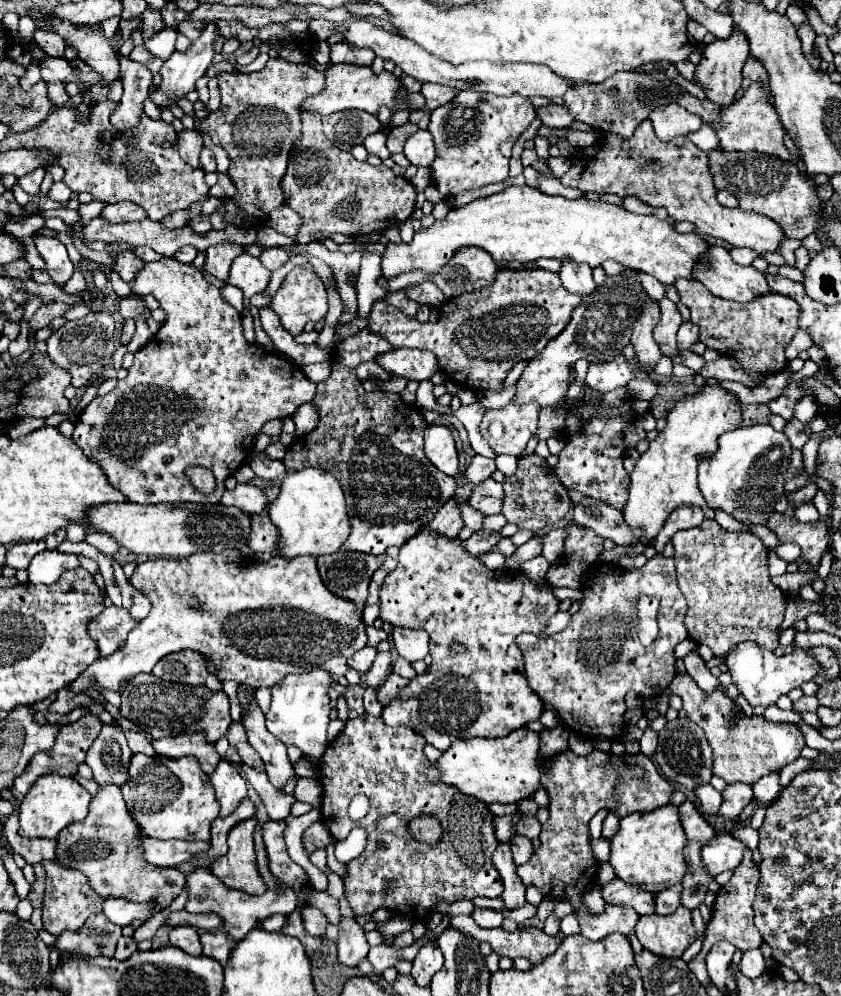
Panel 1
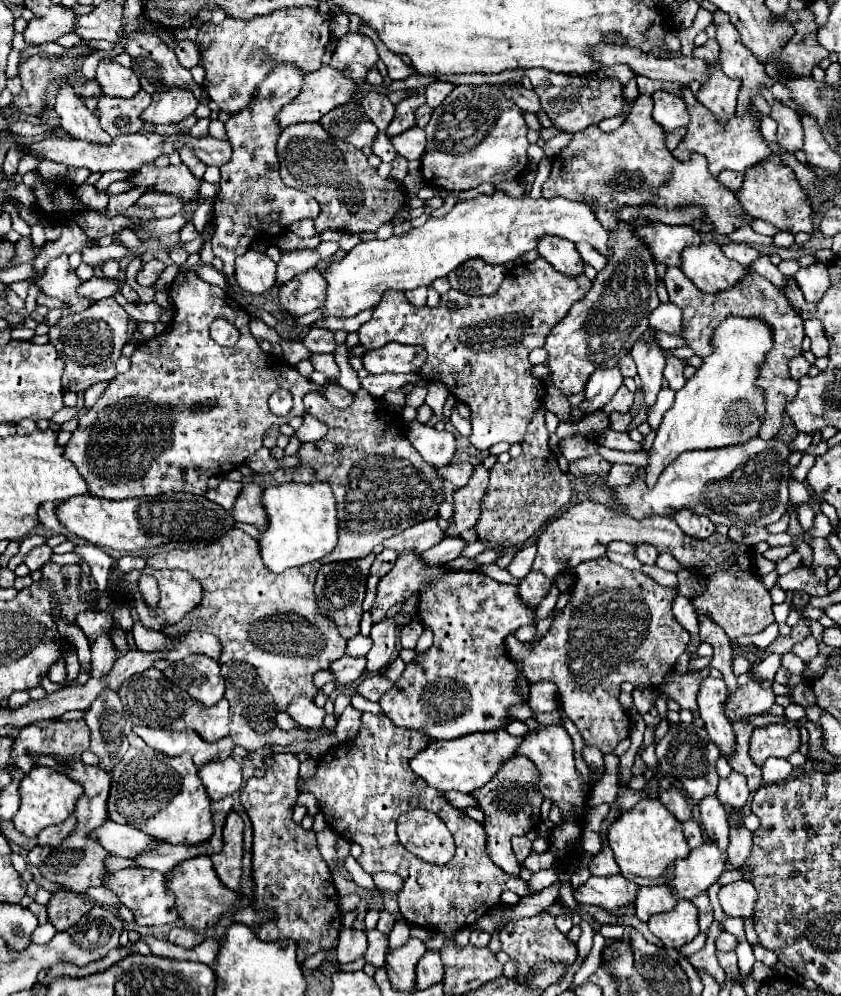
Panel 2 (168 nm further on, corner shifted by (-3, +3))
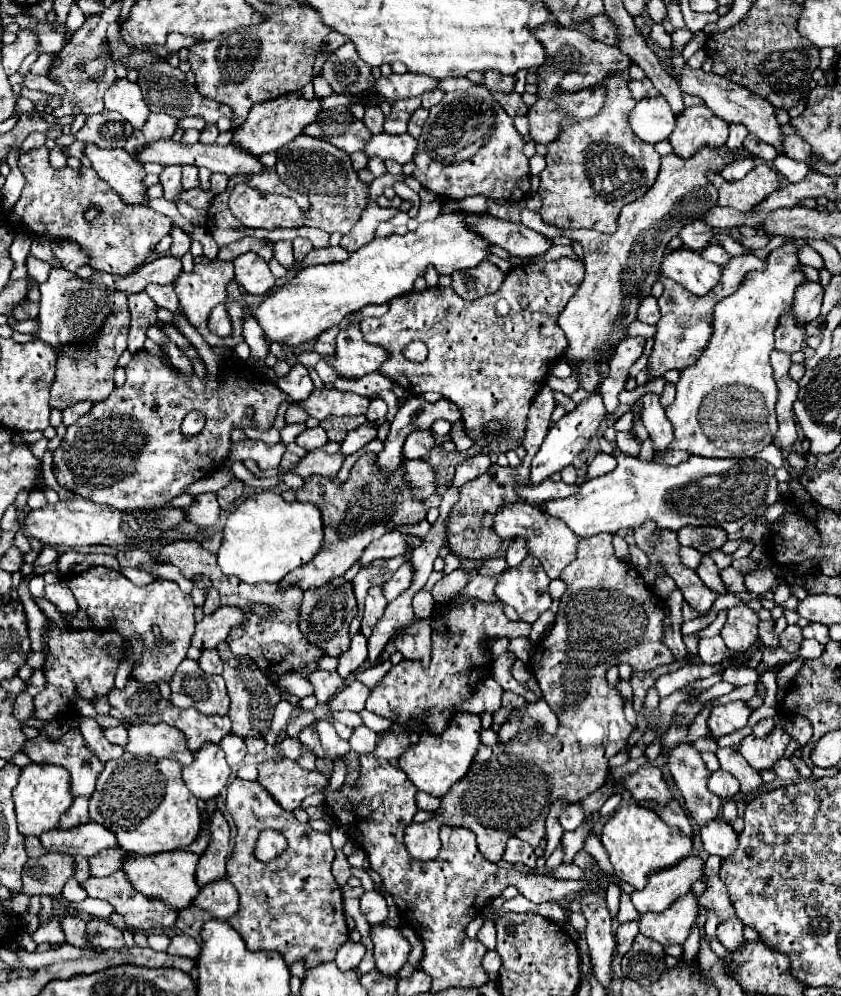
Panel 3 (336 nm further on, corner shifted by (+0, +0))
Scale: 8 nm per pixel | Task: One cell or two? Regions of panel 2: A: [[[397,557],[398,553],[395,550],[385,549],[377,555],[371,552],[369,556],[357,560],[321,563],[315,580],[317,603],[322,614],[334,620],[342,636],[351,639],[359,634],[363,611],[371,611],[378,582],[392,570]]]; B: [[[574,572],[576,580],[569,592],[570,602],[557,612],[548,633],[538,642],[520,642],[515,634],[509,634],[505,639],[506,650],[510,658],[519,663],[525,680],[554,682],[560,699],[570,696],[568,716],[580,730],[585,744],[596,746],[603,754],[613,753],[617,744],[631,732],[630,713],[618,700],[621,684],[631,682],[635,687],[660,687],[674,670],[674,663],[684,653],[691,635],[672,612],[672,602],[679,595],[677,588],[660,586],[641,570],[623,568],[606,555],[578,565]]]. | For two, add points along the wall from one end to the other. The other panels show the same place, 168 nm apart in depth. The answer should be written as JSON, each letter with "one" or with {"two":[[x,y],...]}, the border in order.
{"A":{"two":[[376,555],[366,578],[362,600],[363,610]]},"B":"one"}

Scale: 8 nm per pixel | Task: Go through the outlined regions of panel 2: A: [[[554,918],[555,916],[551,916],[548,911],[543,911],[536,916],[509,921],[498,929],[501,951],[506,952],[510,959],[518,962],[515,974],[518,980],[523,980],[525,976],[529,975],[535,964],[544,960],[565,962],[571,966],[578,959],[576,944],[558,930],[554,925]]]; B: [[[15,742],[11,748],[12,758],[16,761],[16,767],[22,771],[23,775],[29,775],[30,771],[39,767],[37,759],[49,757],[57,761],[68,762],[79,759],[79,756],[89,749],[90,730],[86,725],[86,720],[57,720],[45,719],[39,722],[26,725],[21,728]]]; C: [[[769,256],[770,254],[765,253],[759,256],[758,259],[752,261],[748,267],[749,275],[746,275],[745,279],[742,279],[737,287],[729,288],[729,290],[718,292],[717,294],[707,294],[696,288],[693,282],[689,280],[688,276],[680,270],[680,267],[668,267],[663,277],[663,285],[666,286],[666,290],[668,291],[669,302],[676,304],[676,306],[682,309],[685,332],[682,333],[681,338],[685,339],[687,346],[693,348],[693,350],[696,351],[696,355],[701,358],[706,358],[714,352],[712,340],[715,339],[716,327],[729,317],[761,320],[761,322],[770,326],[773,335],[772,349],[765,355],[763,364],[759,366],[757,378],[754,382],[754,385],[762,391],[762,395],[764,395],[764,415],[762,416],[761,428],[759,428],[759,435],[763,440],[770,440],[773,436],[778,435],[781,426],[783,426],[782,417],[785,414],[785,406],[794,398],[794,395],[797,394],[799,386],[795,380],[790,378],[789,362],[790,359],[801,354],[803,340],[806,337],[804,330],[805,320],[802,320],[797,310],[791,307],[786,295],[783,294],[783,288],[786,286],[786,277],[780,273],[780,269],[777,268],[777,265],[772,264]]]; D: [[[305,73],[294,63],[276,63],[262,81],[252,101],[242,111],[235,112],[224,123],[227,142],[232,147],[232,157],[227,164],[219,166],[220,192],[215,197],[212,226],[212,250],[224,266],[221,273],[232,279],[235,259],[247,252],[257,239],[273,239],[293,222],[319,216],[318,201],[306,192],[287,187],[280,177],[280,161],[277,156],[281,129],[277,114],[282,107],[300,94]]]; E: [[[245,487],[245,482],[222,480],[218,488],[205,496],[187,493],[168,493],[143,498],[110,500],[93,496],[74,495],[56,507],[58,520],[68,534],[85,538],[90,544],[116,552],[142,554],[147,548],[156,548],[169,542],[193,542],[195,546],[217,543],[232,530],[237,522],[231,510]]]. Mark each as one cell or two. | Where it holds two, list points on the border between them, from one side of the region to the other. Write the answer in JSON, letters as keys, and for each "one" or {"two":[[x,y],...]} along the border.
{"A":"one","B":"one","C":{"two":[[749,271],[762,275],[782,290]]},"D":"one","E":{"two":[[204,497],[212,499],[230,511]]}}

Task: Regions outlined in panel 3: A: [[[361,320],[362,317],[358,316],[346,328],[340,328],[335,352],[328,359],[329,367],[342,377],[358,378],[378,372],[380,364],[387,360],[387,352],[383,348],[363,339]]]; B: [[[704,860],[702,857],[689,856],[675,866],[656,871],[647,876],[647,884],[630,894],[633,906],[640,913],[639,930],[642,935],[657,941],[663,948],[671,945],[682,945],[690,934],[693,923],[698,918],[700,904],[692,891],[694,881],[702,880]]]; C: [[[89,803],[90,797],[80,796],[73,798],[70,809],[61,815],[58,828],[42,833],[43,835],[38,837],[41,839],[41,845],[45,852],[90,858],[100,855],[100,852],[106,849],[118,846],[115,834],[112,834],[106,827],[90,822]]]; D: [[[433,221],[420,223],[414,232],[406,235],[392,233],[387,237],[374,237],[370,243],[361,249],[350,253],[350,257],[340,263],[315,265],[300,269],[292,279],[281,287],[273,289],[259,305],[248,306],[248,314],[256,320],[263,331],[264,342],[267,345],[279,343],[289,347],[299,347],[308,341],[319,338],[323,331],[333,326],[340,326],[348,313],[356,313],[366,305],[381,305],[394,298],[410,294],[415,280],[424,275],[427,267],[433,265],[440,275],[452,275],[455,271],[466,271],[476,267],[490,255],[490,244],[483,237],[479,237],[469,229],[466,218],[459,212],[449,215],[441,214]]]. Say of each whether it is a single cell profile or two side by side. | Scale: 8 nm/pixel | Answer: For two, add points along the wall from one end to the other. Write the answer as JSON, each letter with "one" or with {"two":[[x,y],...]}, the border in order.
{"A":"one","B":{"two":[[691,890],[679,896],[667,908],[661,911],[647,911],[640,914]]},"C":{"two":[[89,822],[73,826],[58,828]]},"D":"one"}

